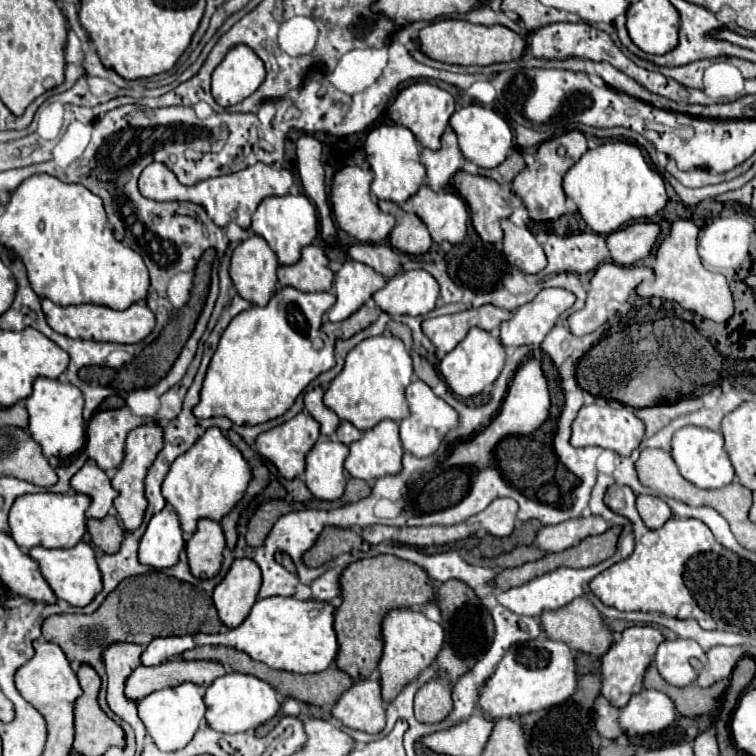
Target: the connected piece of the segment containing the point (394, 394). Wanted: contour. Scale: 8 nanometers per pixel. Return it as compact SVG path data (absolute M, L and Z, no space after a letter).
M393 335L363 339L347 353L341 373L327 387L325 405L333 409L339 419L353 423L361 431L375 427L383 419L401 421L407 417L405 387L411 383L411 375L411 355L401 339Z

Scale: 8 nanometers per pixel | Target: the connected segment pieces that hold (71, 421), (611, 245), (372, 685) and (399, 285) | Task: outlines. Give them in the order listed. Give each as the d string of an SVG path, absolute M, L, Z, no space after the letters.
M39 377L33 383L33 393L25 399L29 411L29 433L41 445L45 457L69 457L85 445L85 425L83 425L83 393L71 385L57 379Z
M633 223L607 235L607 249L617 265L633 265L645 259L655 245L659 225L655 223Z
M361 679L351 685L337 699L331 715L345 727L365 733L381 733L385 727L385 705L379 681Z
M423 269L397 273L373 295L381 311L389 315L427 315L435 309L439 283Z

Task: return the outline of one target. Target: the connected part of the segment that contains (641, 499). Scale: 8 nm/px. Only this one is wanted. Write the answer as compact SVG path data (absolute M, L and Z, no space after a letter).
M637 495L637 511L647 529L659 529L671 517L669 505L653 495Z

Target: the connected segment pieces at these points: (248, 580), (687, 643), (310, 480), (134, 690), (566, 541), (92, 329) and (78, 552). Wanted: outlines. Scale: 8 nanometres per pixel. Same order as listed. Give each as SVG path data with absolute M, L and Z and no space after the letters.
M235 559L223 581L213 591L213 603L225 627L233 629L245 621L257 601L261 569L251 559Z
M675 639L675 641L663 641L655 653L655 665L661 673L661 677L675 687L691 685L697 677L695 669L691 667L691 659L703 661L705 651L699 647L693 639Z
M317 441L305 455L305 485L317 499L339 499L345 491L343 461L349 447L339 441Z
M171 659L153 667L139 665L125 679L125 697L129 701L141 701L153 691L175 687L185 681L201 685L201 687L209 687L223 673L225 673L225 667L219 665L217 661Z
M591 515L591 517L581 517L581 519L569 519L557 525L549 525L543 527L535 541L537 547L545 553L559 553L565 551L577 543L581 543L585 537L593 537L593 535L601 535L609 529L609 523L603 517Z
M43 299L43 313L51 329L71 339L91 339L91 341L111 341L111 343L139 343L155 327L155 315L145 303L133 303L125 311L115 311L103 305L69 305L61 307L49 299Z
M79 541L71 549L33 547L29 551L29 557L39 563L39 571L45 577L45 581L49 583L49 587L53 589L53 593L57 595L57 599L63 599L73 607L89 605L93 601L93 597L99 593L99 589L103 587L101 573L99 573L97 561L95 561L95 549L85 541Z

